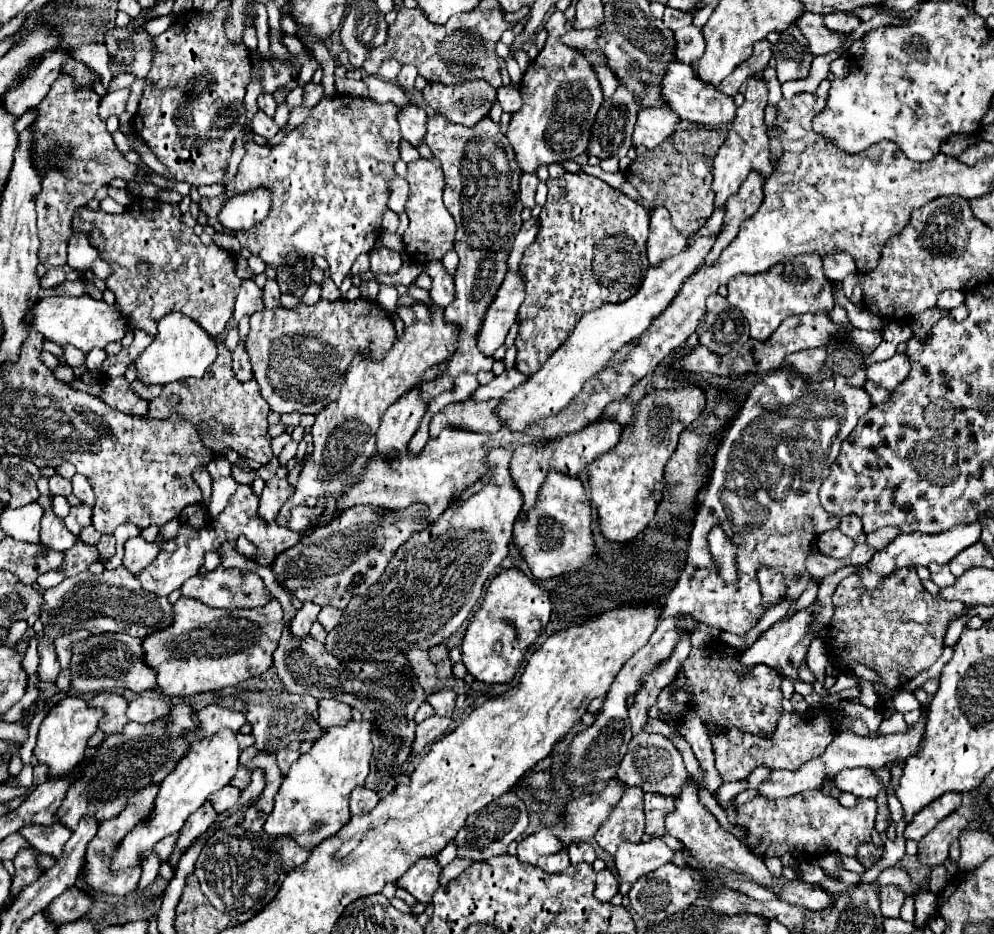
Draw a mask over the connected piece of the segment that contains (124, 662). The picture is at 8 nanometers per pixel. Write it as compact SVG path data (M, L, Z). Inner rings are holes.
M92 634L84 642L74 642L70 672L72 672L72 692L78 694L94 694L116 688L144 692L156 686L156 672L144 664L140 638L132 638L128 634Z

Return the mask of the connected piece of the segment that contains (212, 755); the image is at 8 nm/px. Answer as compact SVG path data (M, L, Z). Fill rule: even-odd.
M220 730L212 738L204 738L204 740L192 742L188 754L178 762L176 770L172 774L168 774L166 780L160 784L160 792L158 792L158 796L154 800L154 808L148 814L148 818L138 822L124 836L120 846L114 850L110 868L116 870L116 872L128 870L128 868L138 868L142 864L142 860L148 854L152 854L154 844L158 840L162 840L168 834L180 832L180 828L184 826L186 818L196 808L200 808L210 794L220 790L222 786L226 786L234 778L236 768L238 768L238 756L240 756L238 742L236 742L234 732L230 732L230 730Z

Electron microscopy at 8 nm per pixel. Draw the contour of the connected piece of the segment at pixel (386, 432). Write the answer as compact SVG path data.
M420 388L410 390L396 404L392 404L386 410L380 428L376 432L378 438L376 452L380 456L390 456L390 454L396 454L396 458L404 456L410 438L420 426L426 406L428 404L420 398Z

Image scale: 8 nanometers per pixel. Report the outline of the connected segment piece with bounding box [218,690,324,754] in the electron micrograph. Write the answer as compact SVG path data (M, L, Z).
M260 690L260 692L244 692L244 694L230 694L218 700L220 706L230 706L234 710L242 710L246 714L246 720L252 726L254 746L260 746L260 750L268 750L268 754L276 754L278 750L286 748L292 740L318 740L324 730L316 722L316 706L318 700L310 694L290 694L286 690Z

